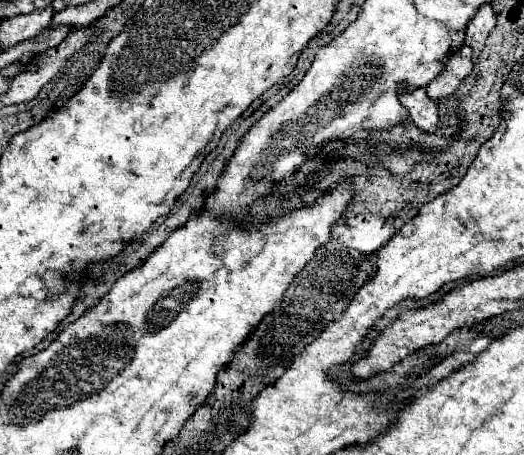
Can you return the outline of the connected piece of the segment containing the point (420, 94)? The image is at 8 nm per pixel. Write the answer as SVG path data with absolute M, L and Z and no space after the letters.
M414 89L414 91L400 91L400 103L408 109L412 121L428 133L436 131L438 123L438 107L436 101L432 101L426 95L426 89Z

